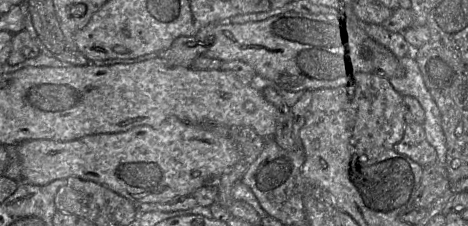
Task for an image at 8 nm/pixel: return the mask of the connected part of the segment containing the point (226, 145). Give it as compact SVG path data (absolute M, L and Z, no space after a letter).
M169 117L165 121L163 121L160 125L158 126L148 126L148 125L142 125L142 126L136 126L128 131L125 132L117 132L117 133L100 133L100 134L92 134L92 135L87 135L84 137L81 137L79 139L71 140L71 141L55 141L55 140L48 140L48 139L35 139L35 140L28 140L28 141L23 141L17 145L18 148L18 154L20 157L21 161L21 175L22 175L22 180L24 182L34 184L34 185L46 185L49 184L50 182L57 180L57 179L62 179L62 178L68 178L68 177L78 177L84 180L92 180L95 181L101 185L104 185L105 187L111 189L112 191L122 195L123 197L127 198L130 200L132 203L165 203L169 202L173 199L178 199L180 197L184 197L192 193L193 191L199 189L200 187L204 186L206 183L211 182L212 180L218 179L225 171L227 171L229 168L231 168L240 158L240 154L238 151L238 146L236 145L236 128L235 128L235 138L230 138L230 137L225 137L220 134L215 133L212 131L209 127L204 126L204 125L193 125L190 124L186 121L183 121L177 117Z

